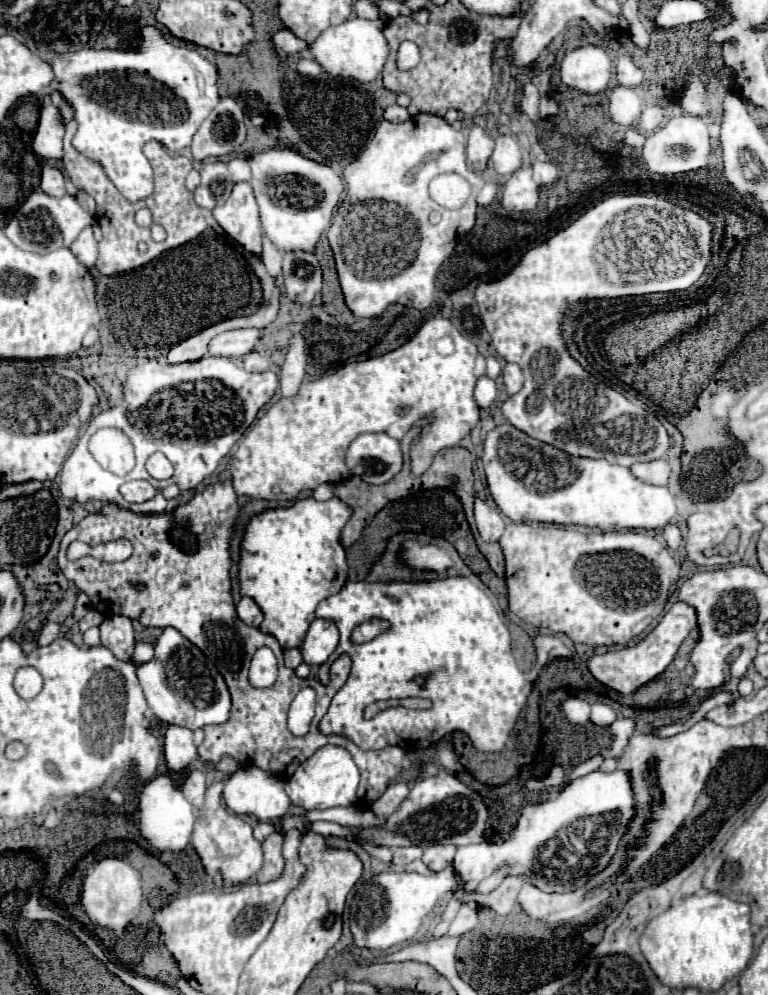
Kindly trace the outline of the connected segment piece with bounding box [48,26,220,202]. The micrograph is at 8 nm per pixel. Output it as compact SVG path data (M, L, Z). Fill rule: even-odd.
M154 26L142 28L142 42L136 50L94 50L84 48L78 52L56 54L48 64L54 70L54 80L50 82L48 94L60 92L64 100L74 108L74 120L78 122L76 136L72 140L74 148L84 156L100 162L108 170L114 186L130 200L142 200L152 192L152 168L142 154L142 146L150 140L158 140L170 152L180 152L190 146L192 136L206 120L206 116L218 104L218 74L216 68L204 60L198 47L190 42L178 40L162 34Z

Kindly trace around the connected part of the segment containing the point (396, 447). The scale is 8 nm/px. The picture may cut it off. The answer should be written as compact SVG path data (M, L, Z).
M360 434L346 452L346 464L366 484L386 484L404 466L400 440L388 434Z

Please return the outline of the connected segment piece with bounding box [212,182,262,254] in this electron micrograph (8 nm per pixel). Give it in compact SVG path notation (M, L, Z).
M238 182L226 204L212 210L218 224L246 250L260 254L262 250L262 224L258 204L248 182Z

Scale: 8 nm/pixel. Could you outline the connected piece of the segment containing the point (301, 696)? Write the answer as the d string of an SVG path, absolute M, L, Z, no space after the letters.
M311 687L302 688L290 704L288 728L294 736L302 738L310 730L310 722L315 715L316 693Z

